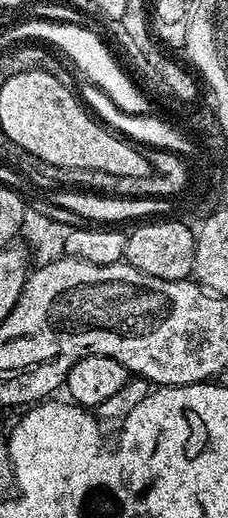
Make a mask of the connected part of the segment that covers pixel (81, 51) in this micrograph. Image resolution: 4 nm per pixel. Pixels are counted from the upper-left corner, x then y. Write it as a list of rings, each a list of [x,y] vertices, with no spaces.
[[[27,19],[21,21],[20,24],[24,27],[24,32],[26,32],[26,34],[22,34],[24,44],[31,42],[45,44],[58,51],[68,62],[70,60],[73,66],[90,83],[95,85],[93,86],[95,89],[108,96],[118,109],[128,114],[149,115],[151,113],[152,108],[150,108],[149,100],[124,72],[123,68],[112,56],[109,48],[94,31],[78,24],[52,22],[50,20]]]

